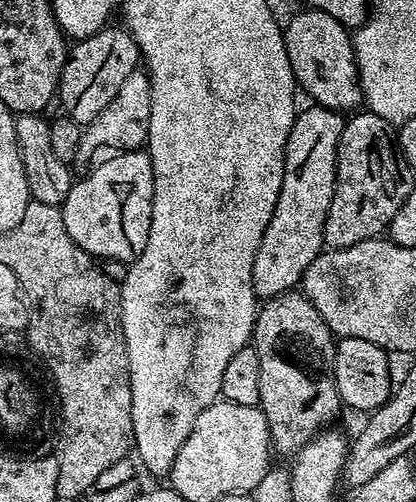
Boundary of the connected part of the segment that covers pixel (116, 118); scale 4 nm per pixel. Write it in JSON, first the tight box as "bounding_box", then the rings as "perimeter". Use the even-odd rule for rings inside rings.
{"bounding_box":[76,70,151,170],"perimeter":[[[138,70],[127,74],[123,86],[115,93],[115,98],[107,102],[107,106],[90,124],[84,125],[76,167],[88,170],[98,164],[115,158],[120,152],[138,151],[149,139],[149,123],[151,122],[151,82],[149,73]]]}

